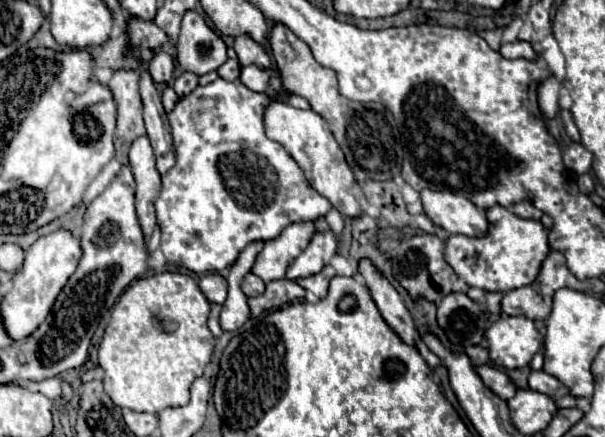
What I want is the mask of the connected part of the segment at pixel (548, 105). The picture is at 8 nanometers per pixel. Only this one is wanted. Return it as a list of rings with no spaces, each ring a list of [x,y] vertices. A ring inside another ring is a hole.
[[[550,76],[538,88],[538,102],[540,102],[540,108],[546,114],[546,118],[554,118],[558,114],[558,110],[560,110],[560,106],[558,106],[560,86],[562,84],[554,76]]]

